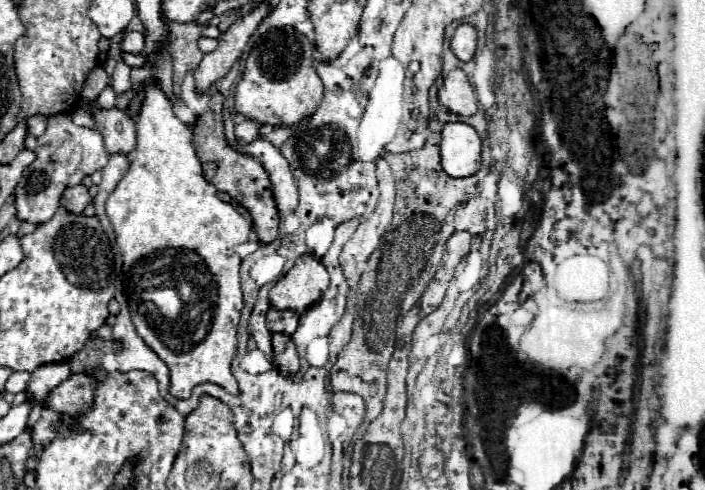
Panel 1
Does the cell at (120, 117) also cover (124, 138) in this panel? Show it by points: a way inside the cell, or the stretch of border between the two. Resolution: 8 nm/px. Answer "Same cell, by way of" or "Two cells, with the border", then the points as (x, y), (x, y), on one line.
Same cell, by way of (128, 133)

